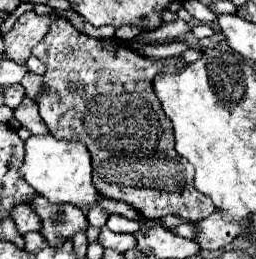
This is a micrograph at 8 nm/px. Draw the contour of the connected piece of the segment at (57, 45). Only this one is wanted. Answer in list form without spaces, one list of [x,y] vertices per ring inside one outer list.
[[[63,17],[53,19],[47,35],[39,41],[39,45],[33,47],[33,55],[47,67],[43,75],[41,97],[37,99],[39,113],[55,139],[79,141],[89,149],[93,165],[93,185],[99,191],[99,195],[129,203],[147,219],[177,215],[183,219],[183,223],[197,223],[215,211],[211,199],[207,199],[193,187],[191,163],[177,155],[177,151],[173,149],[175,141],[171,127],[167,125],[167,115],[153,91],[153,79],[159,73],[173,75],[187,67],[187,61],[177,59],[161,63],[155,59],[145,59],[139,51],[135,51],[129,45],[129,41],[121,41],[117,37],[89,37],[85,33],[79,33]]]

